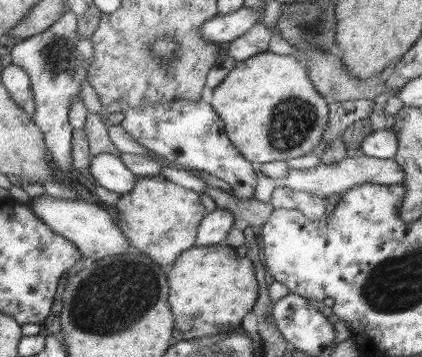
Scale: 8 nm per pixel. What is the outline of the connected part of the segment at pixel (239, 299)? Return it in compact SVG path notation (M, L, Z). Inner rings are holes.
M225 244L191 246L183 253L179 253L172 265L173 269L167 273L167 283L169 283L167 303L173 313L173 337L177 341L189 341L225 331L235 331L241 323L241 317L250 311L258 297L258 284L251 260L231 246Z

